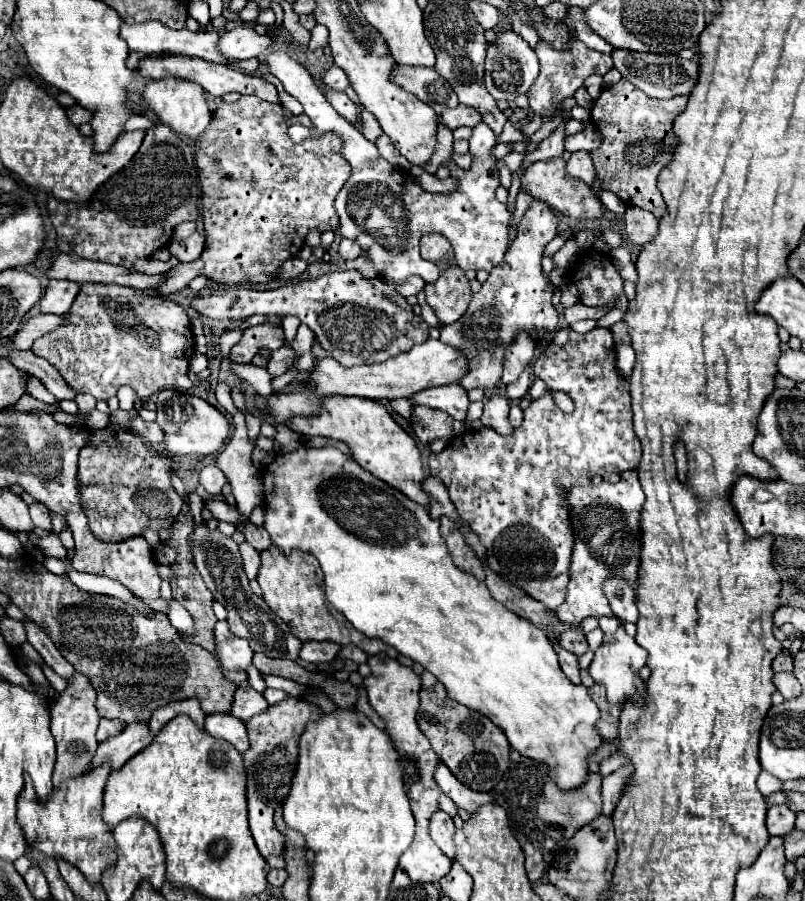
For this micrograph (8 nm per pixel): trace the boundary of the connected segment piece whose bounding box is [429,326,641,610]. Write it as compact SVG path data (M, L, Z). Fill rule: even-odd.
M597 326L587 334L577 334L571 328L557 330L535 360L533 374L547 384L549 392L565 392L573 400L575 410L571 414L561 412L553 396L545 394L529 404L529 408L523 412L523 424L509 436L501 436L493 428L483 426L479 430L467 430L451 438L443 452L429 456L429 472L447 486L449 498L457 512L485 544L491 570L521 586L531 594L531 598L555 610L567 598L569 562L573 550L573 528L569 518L571 508L567 504L567 492L573 486L589 484L597 474L603 476L605 472L621 474L635 470L641 458L641 444L633 434L629 384L615 366L615 340L609 328Z

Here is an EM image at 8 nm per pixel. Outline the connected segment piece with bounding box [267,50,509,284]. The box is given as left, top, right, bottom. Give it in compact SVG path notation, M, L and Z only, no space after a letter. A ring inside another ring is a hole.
M271 52L267 58L267 66L271 74L281 80L285 92L295 96L303 104L305 114L315 126L315 130L311 132L313 138L319 138L325 132L335 132L343 140L341 156L351 166L351 178L345 182L335 200L339 232L343 238L357 240L361 248L369 252L369 258L381 278L389 278L397 284L413 274L421 276L425 282L437 280L437 266L429 260L423 260L419 254L419 238L423 236L423 232L443 232L443 236L451 242L455 250L455 260L463 264L463 270L491 272L503 260L503 254L509 246L509 210L495 198L495 190L499 188L499 168L497 158L493 156L497 138L487 124L477 124L469 138L470 153L473 155L469 170L457 168L453 160L446 160L441 164L449 168L452 177L458 179L457 190L449 194L431 194L417 186L409 178L409 174L393 170L389 162L379 156L377 146L369 142L359 128L349 124L333 110L309 72L287 52ZM369 210L381 210L383 228L369 228L369 222L365 220L365 216L369 216Z

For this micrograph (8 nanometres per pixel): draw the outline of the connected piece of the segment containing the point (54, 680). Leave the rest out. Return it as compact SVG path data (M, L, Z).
M43 664L41 666L43 668L43 674L45 674L45 678L49 680L49 684L59 692L59 690L65 690L65 678L61 678L59 674L55 674L47 664Z

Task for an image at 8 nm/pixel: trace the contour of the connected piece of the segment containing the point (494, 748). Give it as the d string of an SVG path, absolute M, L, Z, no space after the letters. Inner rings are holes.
M437 682L431 688L421 688L421 706L417 712L417 726L429 738L431 748L441 762L455 774L455 778L475 792L493 792L501 774L509 768L509 742L501 728L497 728L481 712L469 710L459 702L447 698L445 688Z

